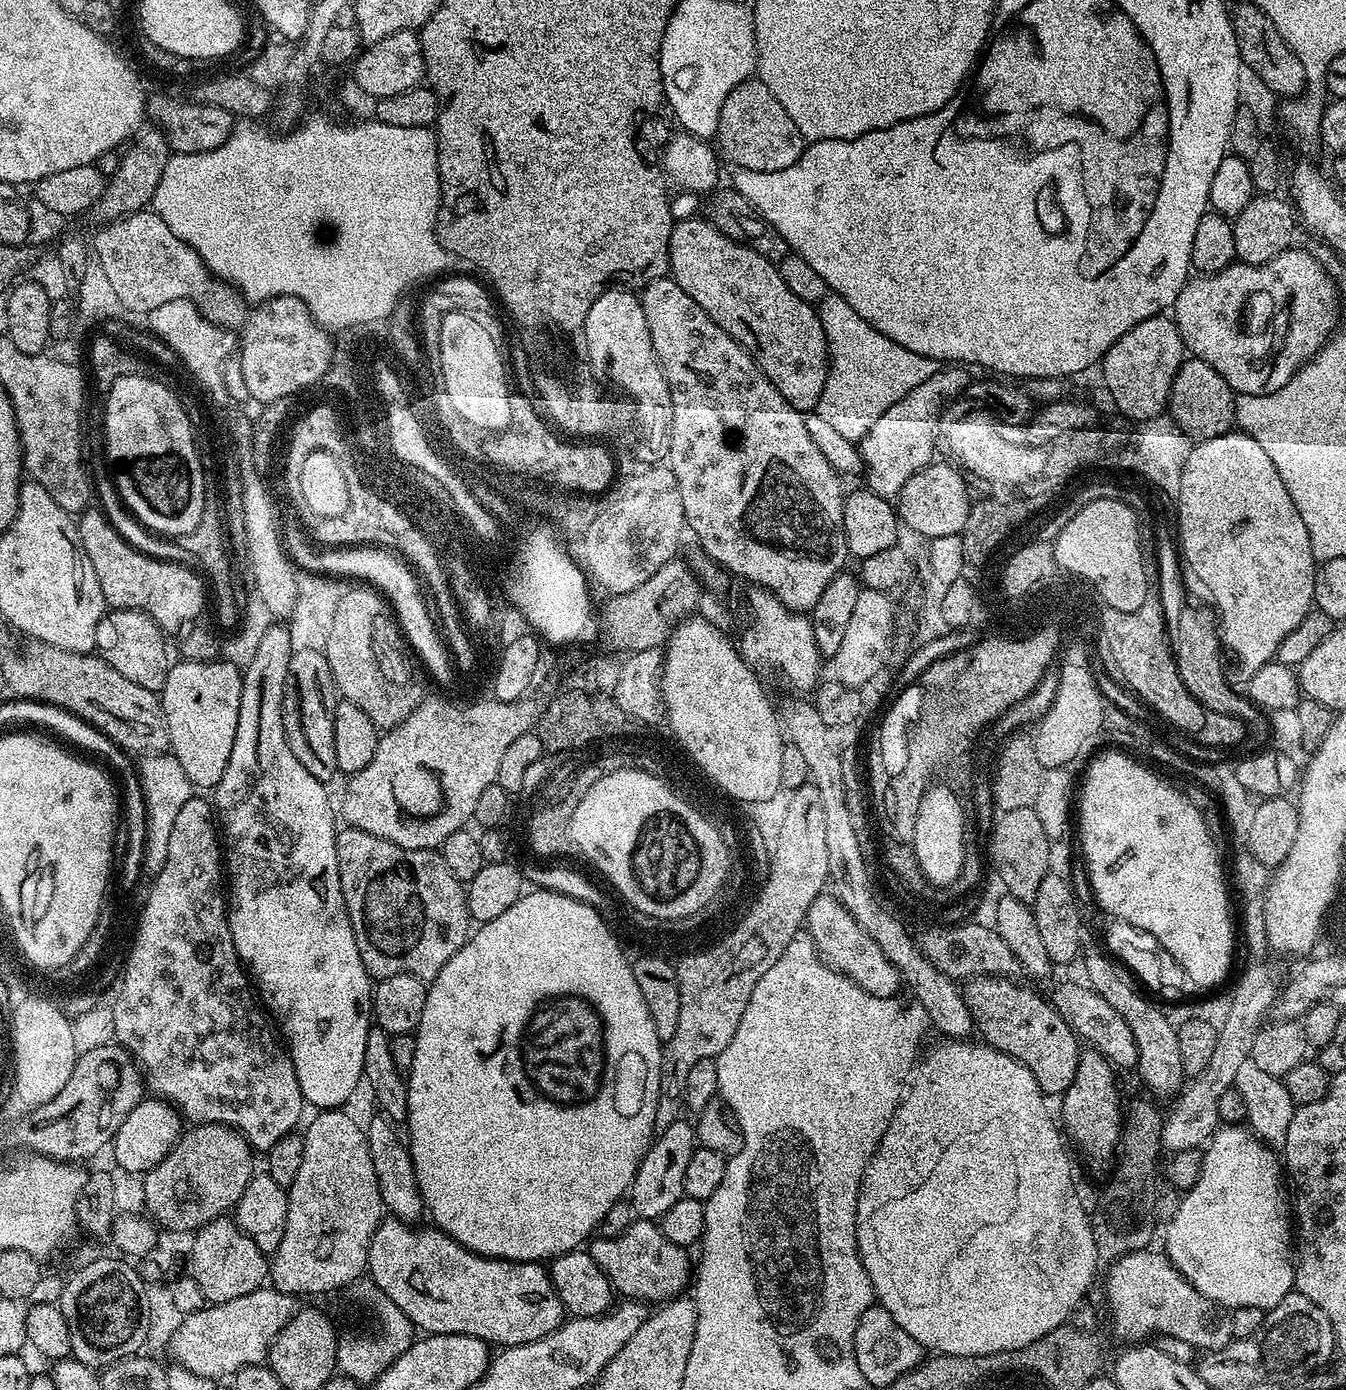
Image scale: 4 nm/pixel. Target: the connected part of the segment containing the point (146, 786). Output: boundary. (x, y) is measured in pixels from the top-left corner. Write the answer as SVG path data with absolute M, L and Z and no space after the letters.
M153 752L145 755L138 764L140 788L144 794L147 812L147 840L144 843L143 867L155 874L162 870L166 862L166 850L170 846L170 829L174 826L174 817L182 806L194 795L194 786L186 778L186 770L178 766L178 758L168 752Z

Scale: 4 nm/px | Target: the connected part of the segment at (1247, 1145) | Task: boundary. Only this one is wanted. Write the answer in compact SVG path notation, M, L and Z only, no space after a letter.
M1224 1126L1213 1135L1210 1143L1203 1149L1204 1165L1198 1174L1198 1182L1194 1182L1192 1188L1183 1193L1180 1205L1176 1208L1176 1213L1172 1216L1172 1221L1168 1224L1168 1229L1164 1232L1163 1251L1169 1260L1172 1261L1178 1271L1190 1281L1190 1283L1200 1291L1206 1298L1210 1298L1216 1304L1231 1310L1242 1306L1258 1306L1265 1310L1278 1306L1286 1294L1293 1291L1296 1282L1296 1269L1294 1267L1294 1220L1290 1215L1290 1196L1284 1193L1286 1180L1282 1175L1282 1164L1277 1153L1265 1144L1247 1127L1244 1126Z

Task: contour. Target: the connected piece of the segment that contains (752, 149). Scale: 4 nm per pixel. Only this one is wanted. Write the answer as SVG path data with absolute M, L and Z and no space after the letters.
M749 78L744 80L726 96L719 111L718 130L716 131L716 142L719 142L719 149L734 164L737 169L750 169L758 173L777 173L792 166L794 162L800 160L801 154L806 147L806 141L801 132L791 121L790 116L783 109L774 94L770 93L766 84L759 78Z

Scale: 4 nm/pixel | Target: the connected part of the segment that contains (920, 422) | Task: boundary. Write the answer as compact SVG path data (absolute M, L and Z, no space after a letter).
M942 366L930 374L926 382L907 392L902 402L894 402L894 406L890 406L890 410L886 410L874 426L870 426L858 447L868 474L867 487L871 491L885 498L896 498L906 482L934 460L937 455L936 434L938 438L942 417L949 403L967 389L970 383L968 372L969 369L964 366Z

